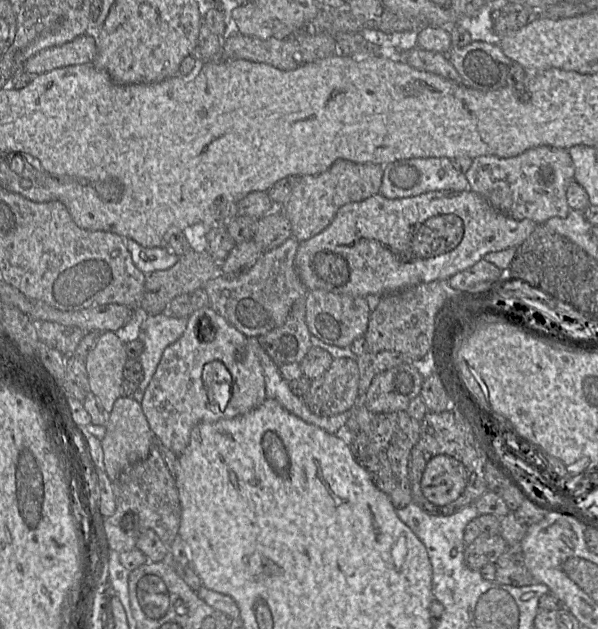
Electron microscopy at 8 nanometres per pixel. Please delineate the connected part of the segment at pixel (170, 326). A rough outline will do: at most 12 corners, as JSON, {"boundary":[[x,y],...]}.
{"boundary":[[145,316],[137,358],[143,379],[132,395],[142,402],[165,348],[182,336],[188,317]]}

